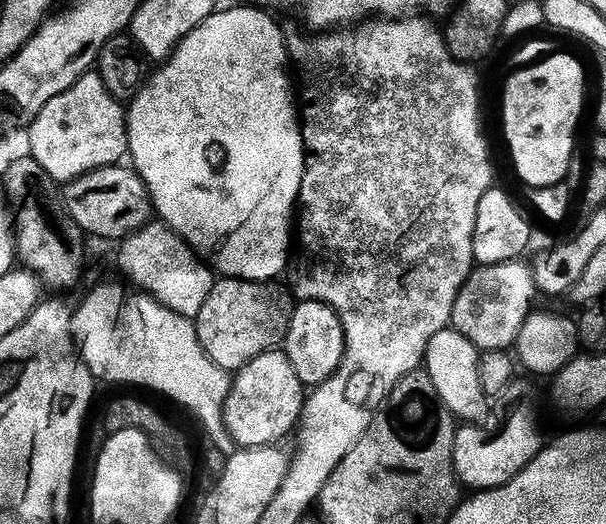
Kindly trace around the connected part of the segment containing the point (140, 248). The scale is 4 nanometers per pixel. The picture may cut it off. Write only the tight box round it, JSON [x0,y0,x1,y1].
[115,219,215,319]

